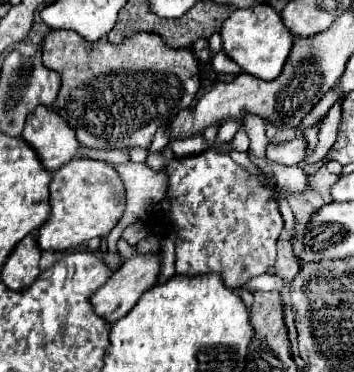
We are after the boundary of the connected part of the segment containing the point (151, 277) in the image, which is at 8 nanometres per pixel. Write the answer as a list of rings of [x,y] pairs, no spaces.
[[[147,254],[147,256],[131,256],[129,260],[123,260],[121,266],[109,276],[109,280],[97,290],[97,294],[91,296],[91,304],[97,316],[107,320],[107,324],[115,324],[119,318],[123,318],[141,298],[143,292],[153,288],[153,284],[159,282],[159,254]]]

